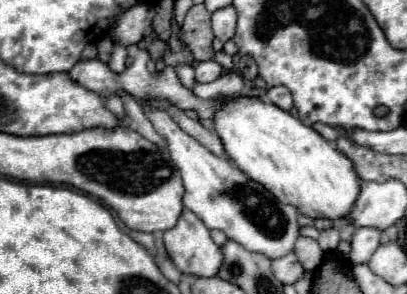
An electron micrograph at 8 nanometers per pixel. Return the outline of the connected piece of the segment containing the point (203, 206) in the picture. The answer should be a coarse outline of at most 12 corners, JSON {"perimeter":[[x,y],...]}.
{"perimeter":[[145,106],[181,172],[183,206],[269,258],[293,252],[297,208]]}

